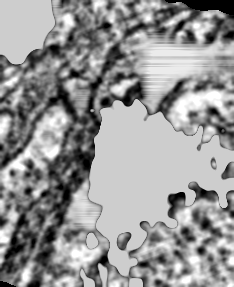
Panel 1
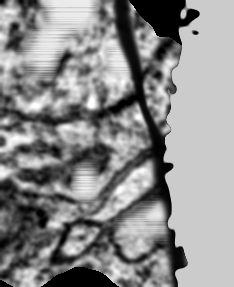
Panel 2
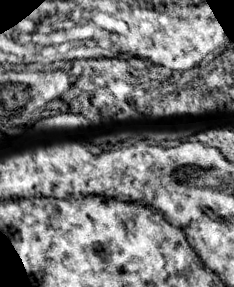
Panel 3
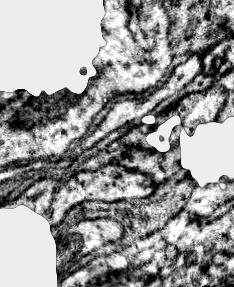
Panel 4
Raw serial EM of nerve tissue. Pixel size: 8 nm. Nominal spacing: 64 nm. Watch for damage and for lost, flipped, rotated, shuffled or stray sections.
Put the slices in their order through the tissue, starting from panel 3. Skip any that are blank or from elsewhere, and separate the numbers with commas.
3, 2, 1, 4

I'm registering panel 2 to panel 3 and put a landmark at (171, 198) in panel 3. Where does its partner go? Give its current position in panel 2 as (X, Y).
(85, 137)

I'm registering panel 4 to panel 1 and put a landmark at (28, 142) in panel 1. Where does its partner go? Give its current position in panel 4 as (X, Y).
(84, 203)

